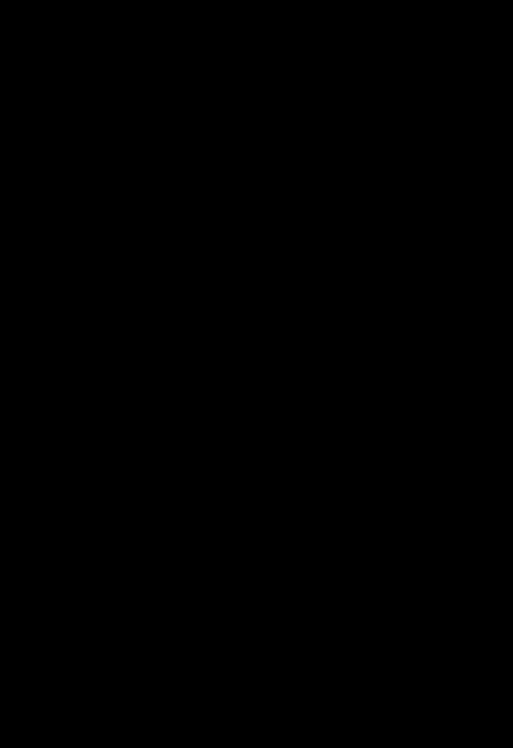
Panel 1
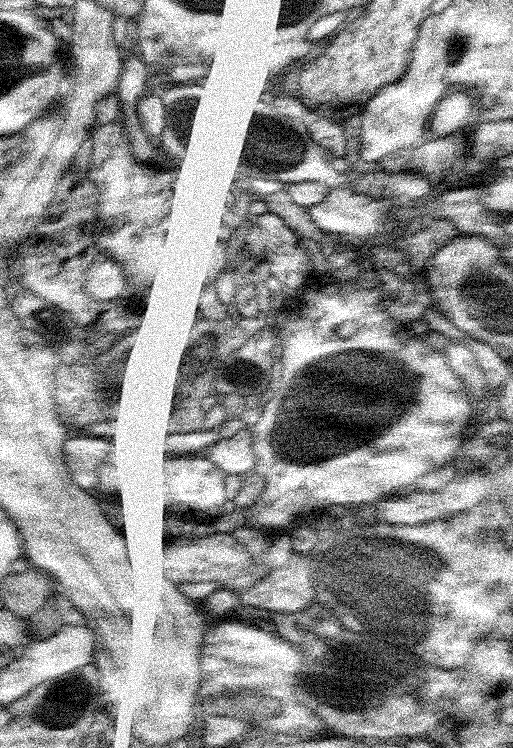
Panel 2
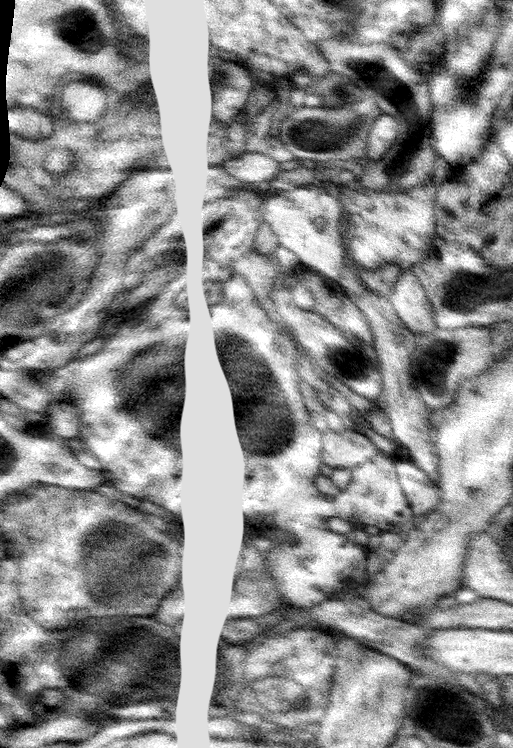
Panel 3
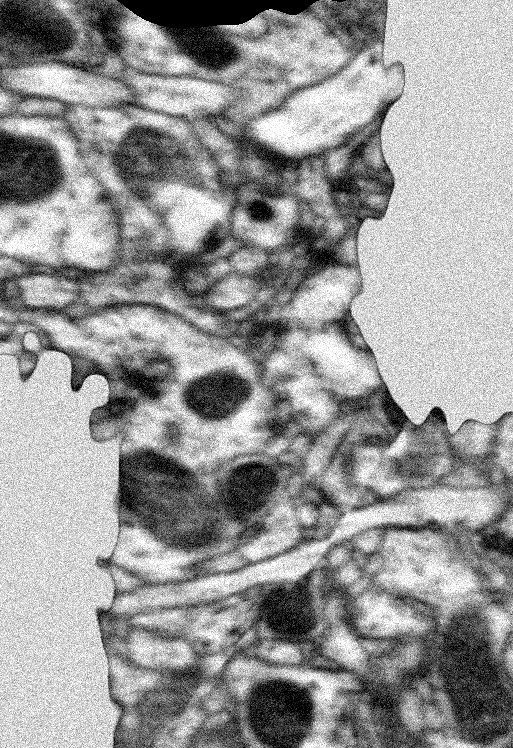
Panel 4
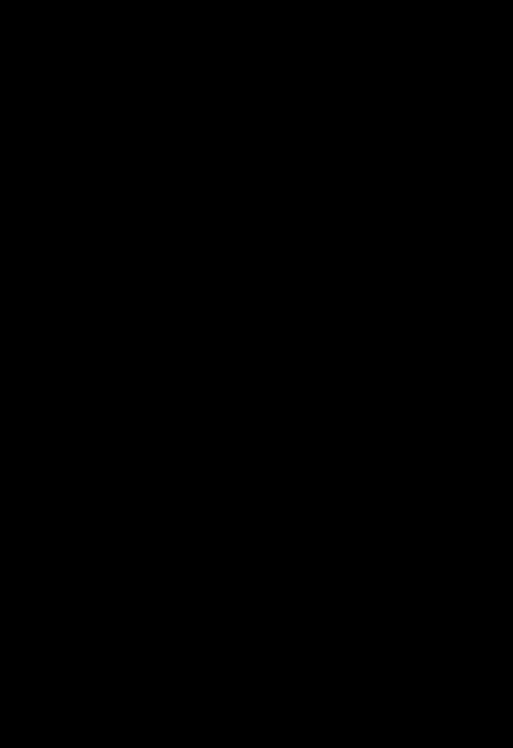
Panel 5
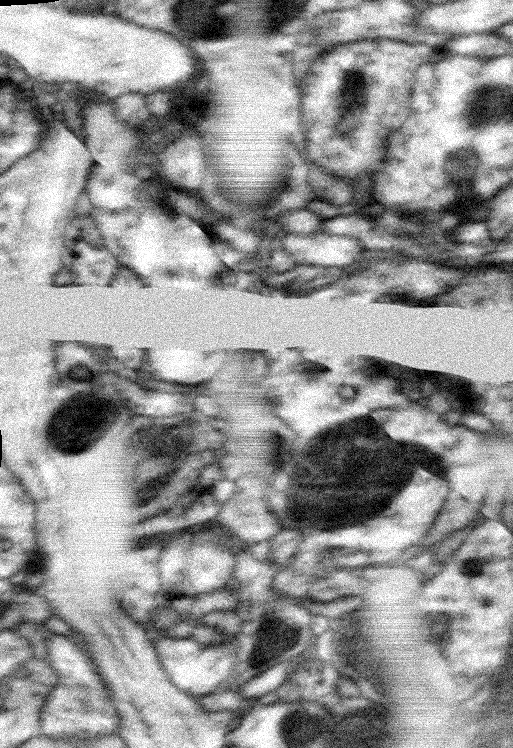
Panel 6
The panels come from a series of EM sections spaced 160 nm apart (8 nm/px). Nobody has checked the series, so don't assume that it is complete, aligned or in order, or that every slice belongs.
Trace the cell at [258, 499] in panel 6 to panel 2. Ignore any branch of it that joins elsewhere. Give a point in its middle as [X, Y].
[235, 457]

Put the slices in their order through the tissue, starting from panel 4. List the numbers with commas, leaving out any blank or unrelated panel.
4, 6, 2, 3

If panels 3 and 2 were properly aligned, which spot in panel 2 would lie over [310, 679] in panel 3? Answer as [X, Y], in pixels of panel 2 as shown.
[221, 675]

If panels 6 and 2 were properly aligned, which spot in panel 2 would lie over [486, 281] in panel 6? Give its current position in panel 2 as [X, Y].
[447, 233]

